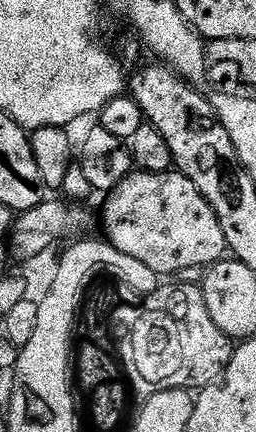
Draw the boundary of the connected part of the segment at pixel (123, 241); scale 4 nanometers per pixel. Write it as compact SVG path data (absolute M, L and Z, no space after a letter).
M176 169L163 173L134 170L104 199L105 208L101 211L104 238L115 245L119 253L127 253L155 269L159 277L177 275L192 267L208 269L226 258L219 217L215 217L199 189Z

